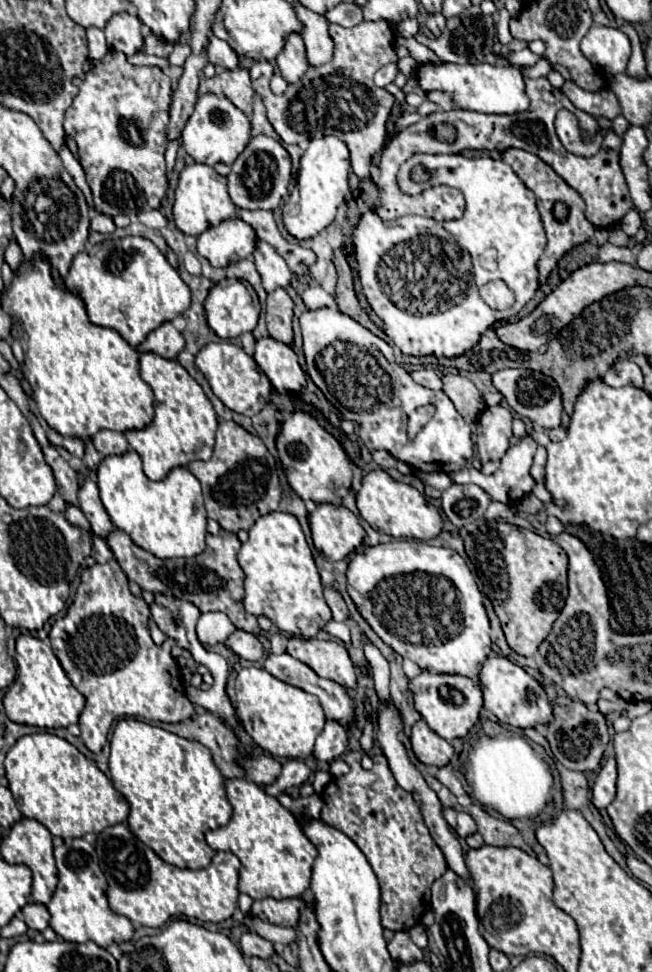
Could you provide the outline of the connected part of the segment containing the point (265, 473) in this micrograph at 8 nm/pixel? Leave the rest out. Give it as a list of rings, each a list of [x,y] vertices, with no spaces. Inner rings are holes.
[[[221,421],[211,459],[191,461],[187,469],[203,485],[207,517],[215,519],[227,531],[249,531],[257,517],[279,509],[281,481],[277,461],[257,435],[251,435],[235,421]]]

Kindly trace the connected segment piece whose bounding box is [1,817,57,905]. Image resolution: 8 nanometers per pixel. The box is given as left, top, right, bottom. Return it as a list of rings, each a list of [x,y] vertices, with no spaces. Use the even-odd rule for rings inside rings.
[[[21,817],[9,831],[7,835],[1,839],[1,855],[7,863],[23,863],[33,871],[33,889],[31,889],[31,897],[35,903],[43,903],[47,905],[55,887],[57,887],[57,867],[55,867],[55,859],[53,859],[53,841],[51,841],[51,833],[47,827],[43,827],[39,821],[35,819],[27,819]]]

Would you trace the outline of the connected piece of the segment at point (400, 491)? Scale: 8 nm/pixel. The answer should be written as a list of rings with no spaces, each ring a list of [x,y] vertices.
[[[371,471],[363,477],[361,491],[357,493],[357,507],[361,517],[379,533],[397,539],[421,539],[431,541],[443,529],[443,519],[437,507],[429,505],[425,497],[411,485],[393,481],[385,471]]]

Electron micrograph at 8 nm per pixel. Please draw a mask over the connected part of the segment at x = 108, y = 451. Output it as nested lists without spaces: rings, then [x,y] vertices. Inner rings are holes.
[[[99,429],[93,435],[93,445],[95,449],[107,457],[107,455],[121,455],[129,449],[129,443],[121,431],[111,431],[111,429]]]

